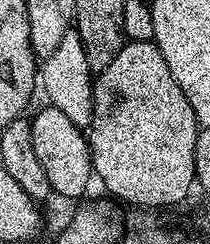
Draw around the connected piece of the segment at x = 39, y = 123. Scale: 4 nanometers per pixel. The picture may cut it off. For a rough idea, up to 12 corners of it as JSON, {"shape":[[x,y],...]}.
{"shape":[[61,109],[31,119],[33,153],[56,196],[82,200],[86,134]]}

